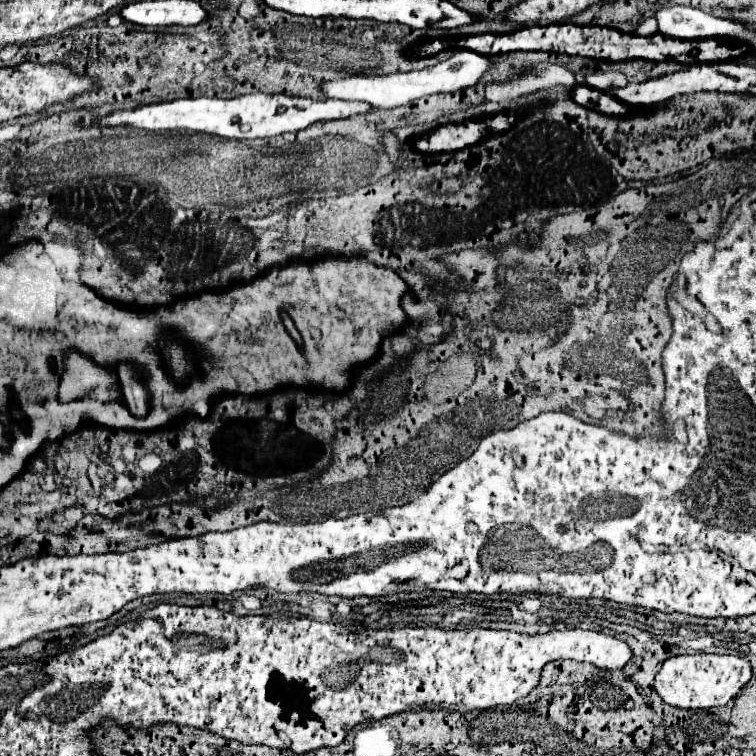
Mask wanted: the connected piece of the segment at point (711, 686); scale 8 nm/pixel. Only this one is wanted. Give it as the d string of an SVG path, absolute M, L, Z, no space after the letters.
M694 654L668 658L654 678L654 688L666 704L678 708L714 708L728 704L752 678L748 658L722 654Z

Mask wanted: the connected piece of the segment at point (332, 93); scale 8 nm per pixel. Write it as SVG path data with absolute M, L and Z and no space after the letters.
M458 50L452 58L424 68L420 72L406 72L406 74L390 74L390 76L350 76L344 80L334 80L334 82L326 82L322 86L322 90L326 92L326 96L330 98L340 98L340 100L362 100L372 104L374 108L396 108L402 104L408 104L416 98L422 96L430 96L430 94L438 94L438 92L456 92L456 90L464 90L470 86L476 86L482 78L482 74L486 74L490 68L494 66L494 58L472 52L472 50Z

